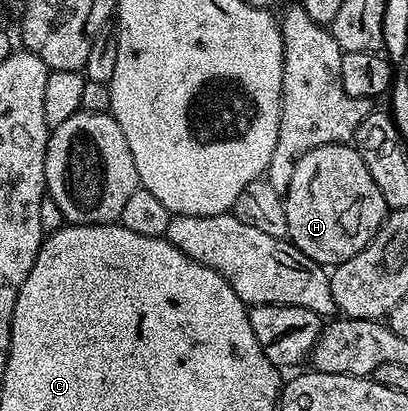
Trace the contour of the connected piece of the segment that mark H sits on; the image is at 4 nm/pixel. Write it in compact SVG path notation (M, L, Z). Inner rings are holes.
M351 143L322 145L307 152L297 163L285 194L287 237L291 244L309 255L309 259L324 267L334 267L353 259L353 255L364 249L383 226L388 212L381 191L377 191L377 183L373 183L373 175L369 175L369 167L365 167L365 159L361 159Z

